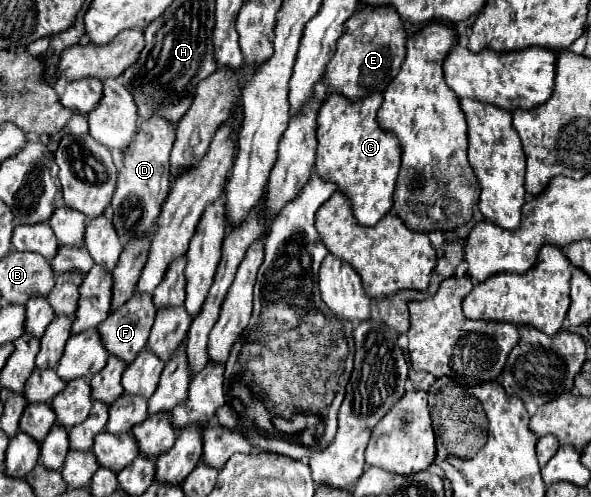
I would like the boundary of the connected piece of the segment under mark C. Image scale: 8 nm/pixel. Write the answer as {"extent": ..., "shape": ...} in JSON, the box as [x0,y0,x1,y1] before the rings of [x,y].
{"extent":[314,91,400,225],"shape":[[[332,91],[326,101],[320,107],[318,113],[318,149],[316,149],[316,165],[314,171],[332,183],[338,185],[338,189],[352,201],[354,217],[360,225],[374,225],[380,221],[390,209],[392,209],[392,193],[400,169],[400,143],[396,135],[382,129],[376,121],[376,111],[382,103],[382,95],[368,95],[358,101],[350,101],[340,91]]]}

